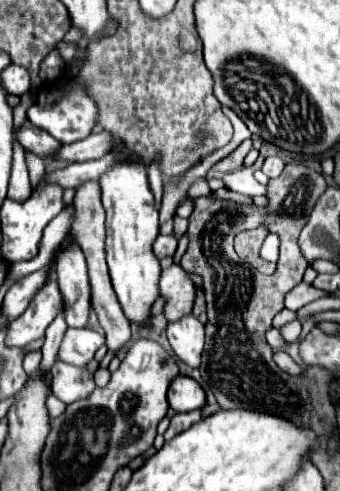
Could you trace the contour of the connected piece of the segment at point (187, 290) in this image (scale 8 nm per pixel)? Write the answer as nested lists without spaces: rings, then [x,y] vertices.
[[[173,264],[171,268],[163,270],[159,288],[161,288],[161,296],[167,298],[165,318],[169,322],[177,322],[193,310],[197,286],[181,266]]]

